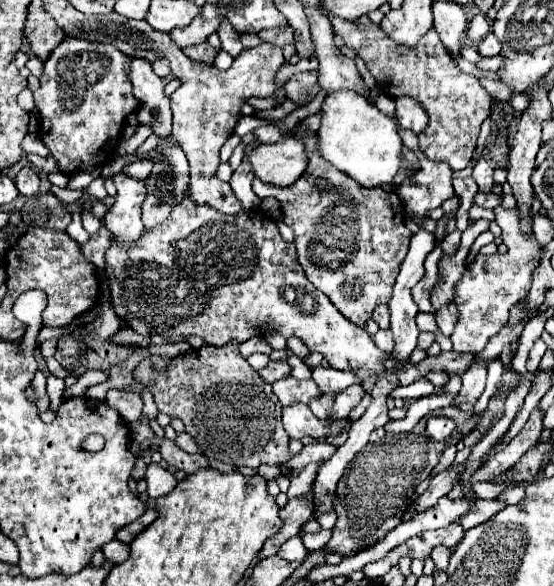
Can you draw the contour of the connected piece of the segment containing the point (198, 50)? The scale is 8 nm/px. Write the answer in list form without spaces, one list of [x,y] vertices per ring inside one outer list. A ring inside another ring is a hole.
[[[200,43],[200,45],[192,45],[192,47],[184,49],[184,53],[192,59],[198,59],[198,61],[204,61],[204,63],[214,63],[214,57],[216,57],[218,49],[208,45],[208,43]]]

